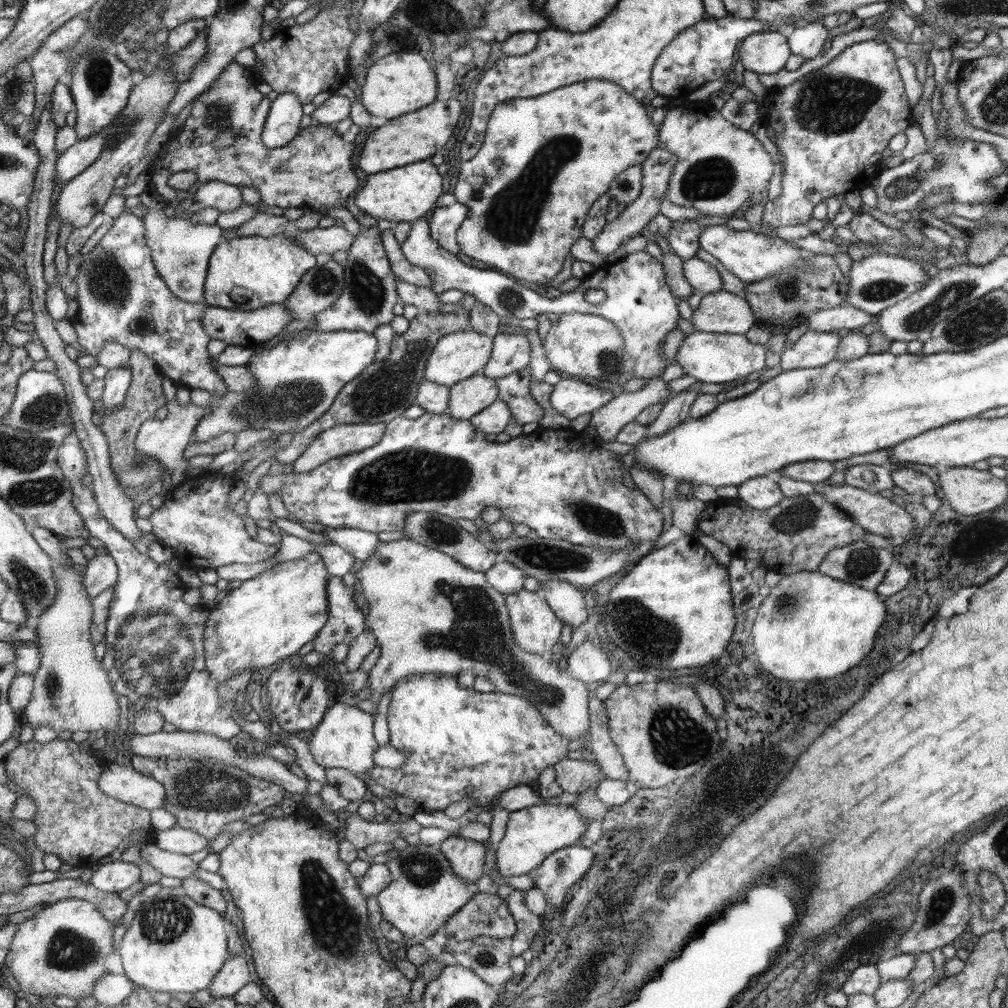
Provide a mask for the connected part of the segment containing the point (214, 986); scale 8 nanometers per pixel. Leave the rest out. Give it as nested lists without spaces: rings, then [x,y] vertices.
[[[246,953],[230,955],[208,986],[212,998],[233,997],[251,981]]]

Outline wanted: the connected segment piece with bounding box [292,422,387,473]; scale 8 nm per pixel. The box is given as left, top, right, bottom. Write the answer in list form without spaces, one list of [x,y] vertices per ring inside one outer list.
[[[338,424],[325,431],[292,462],[292,472],[305,473],[330,459],[375,447],[385,436],[387,424]]]

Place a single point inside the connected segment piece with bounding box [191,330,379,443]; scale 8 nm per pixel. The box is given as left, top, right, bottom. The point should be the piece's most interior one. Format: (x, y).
(297, 382)

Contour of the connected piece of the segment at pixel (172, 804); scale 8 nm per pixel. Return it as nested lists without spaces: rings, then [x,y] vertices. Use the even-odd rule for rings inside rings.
[[[140,755],[131,756],[136,772],[148,775],[166,788],[166,804],[162,806],[176,818],[175,826],[192,829],[193,832],[213,840],[226,823],[242,820],[250,814],[258,814],[268,806],[281,802],[286,790],[270,780],[256,778],[232,764],[212,762],[208,758],[153,759]]]

